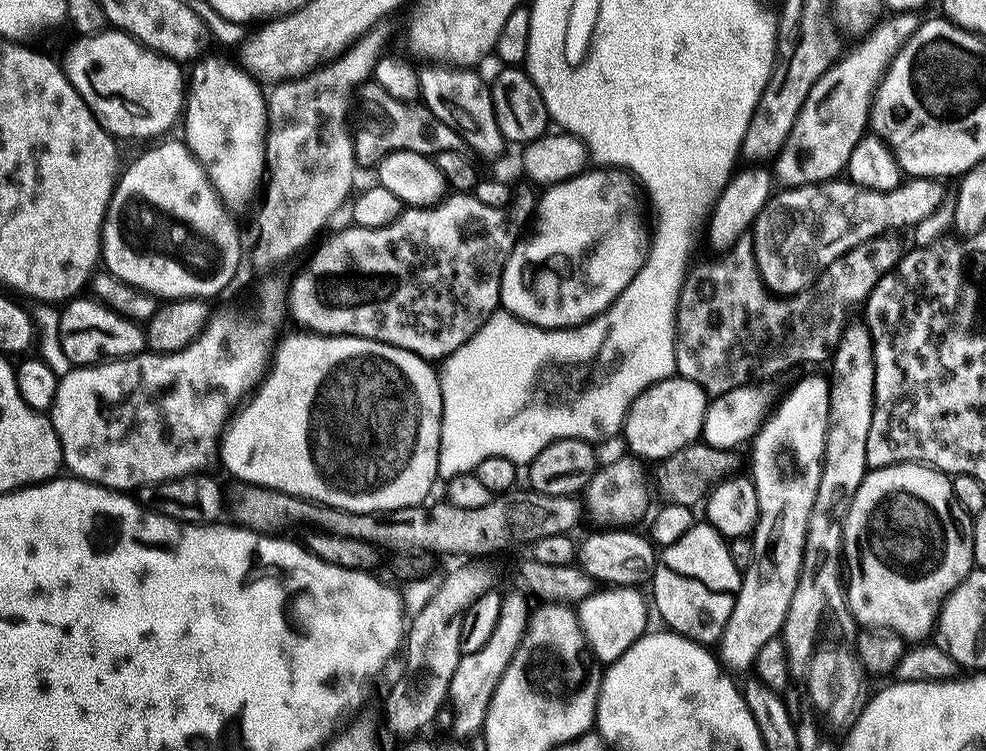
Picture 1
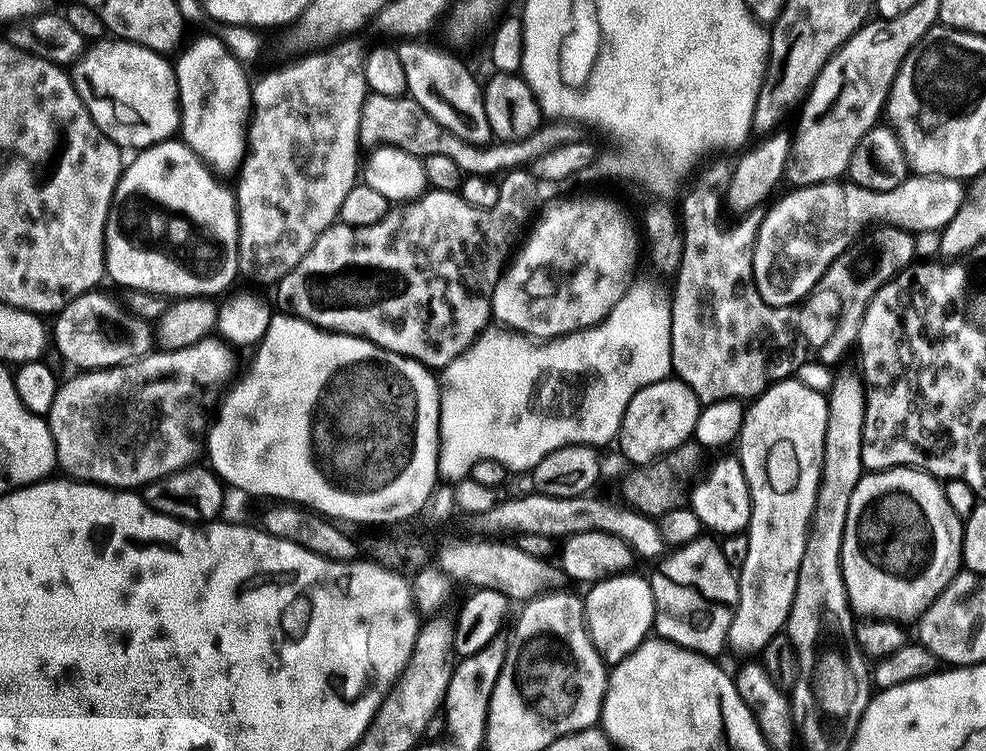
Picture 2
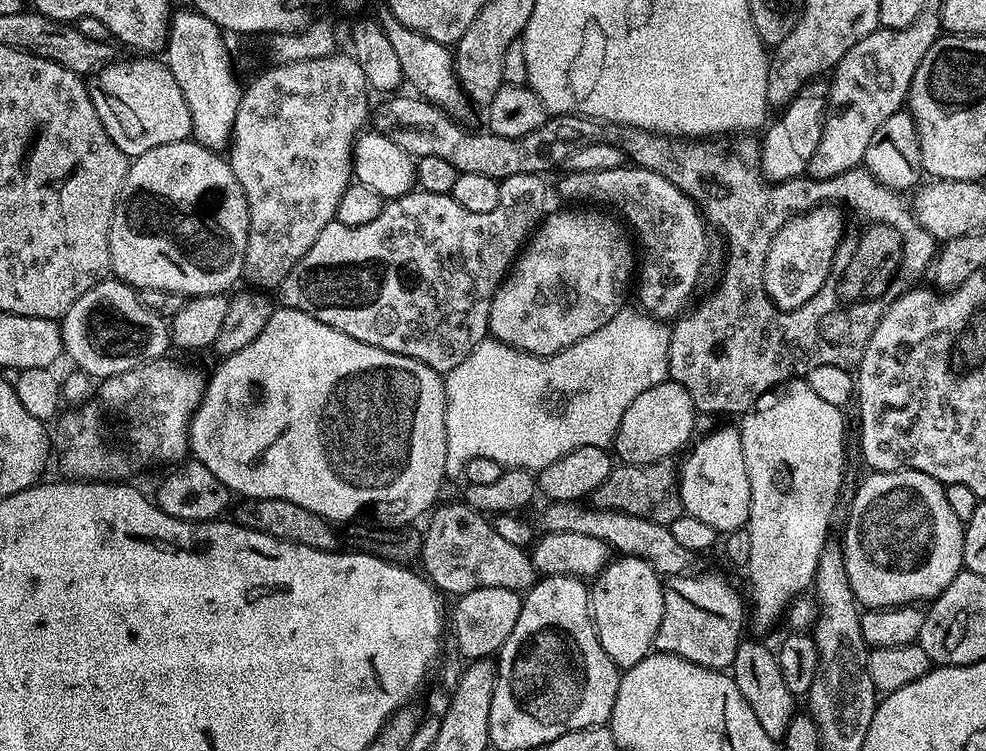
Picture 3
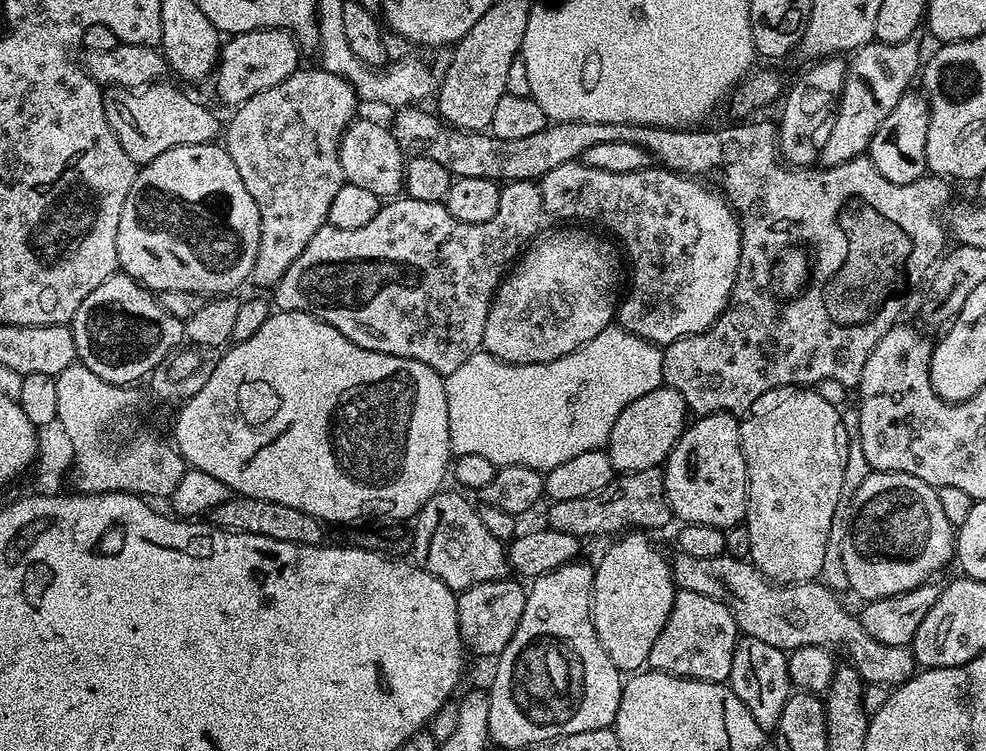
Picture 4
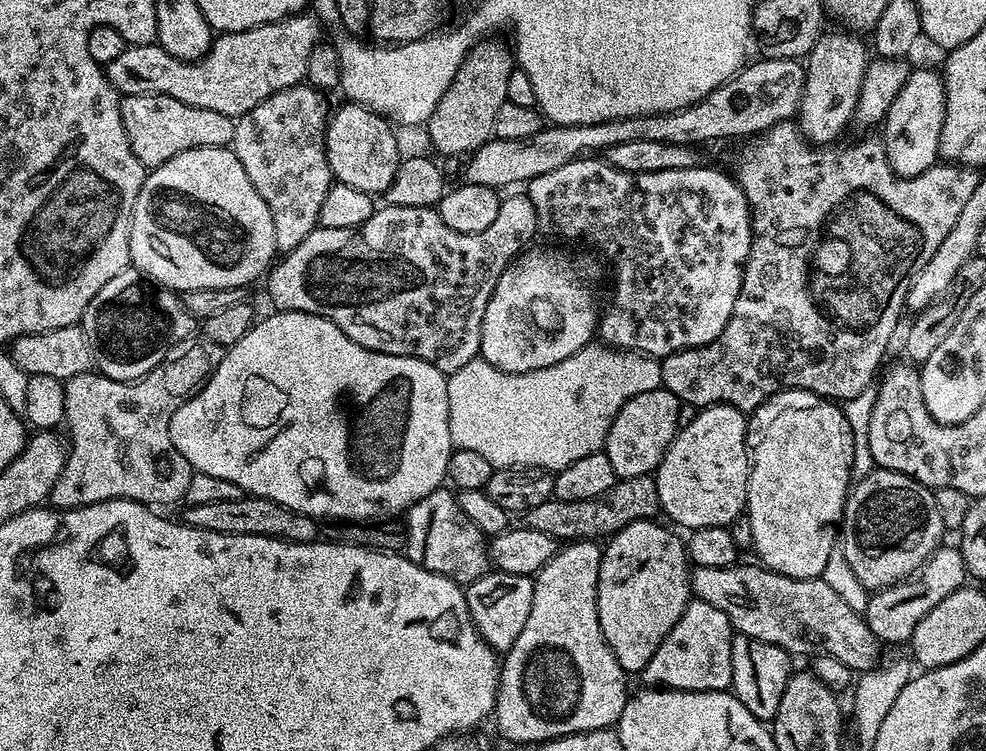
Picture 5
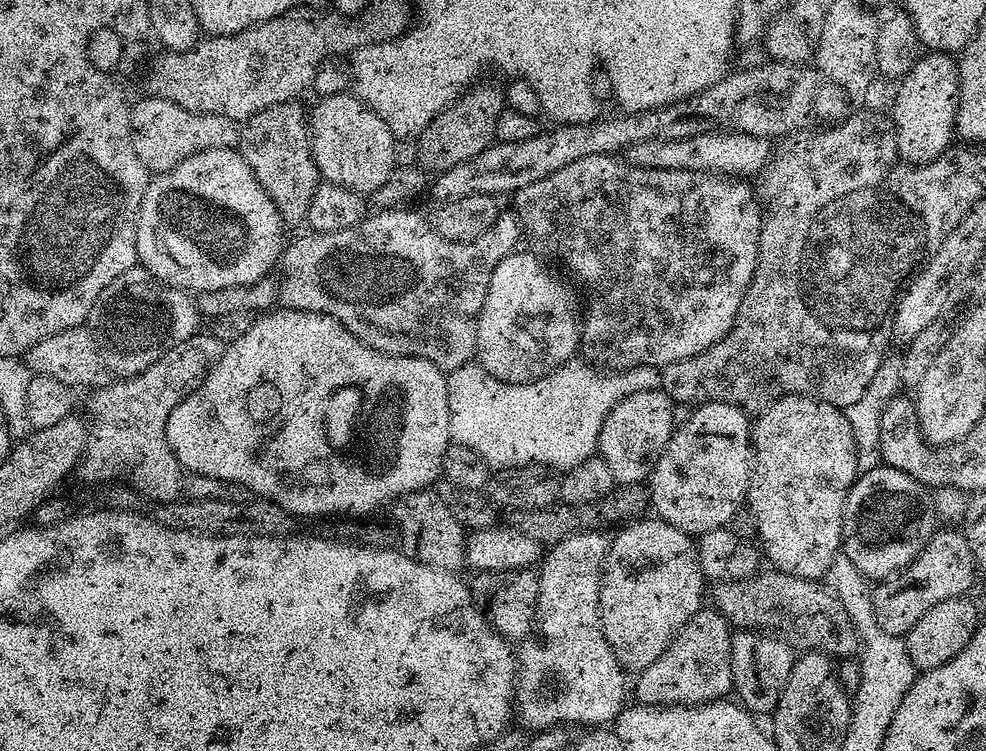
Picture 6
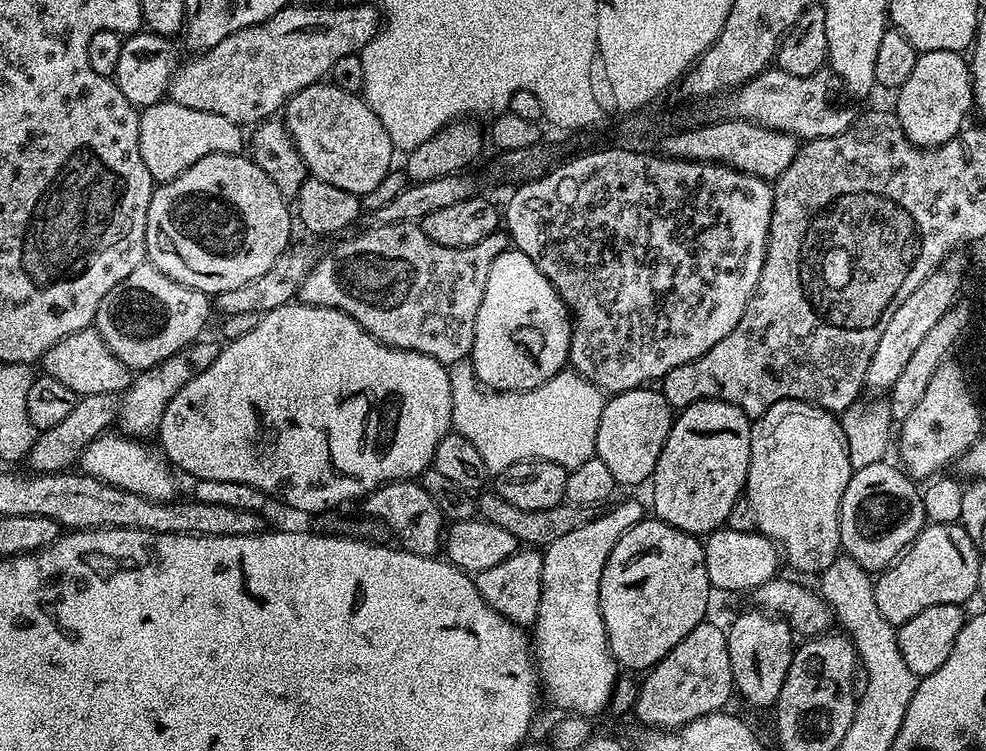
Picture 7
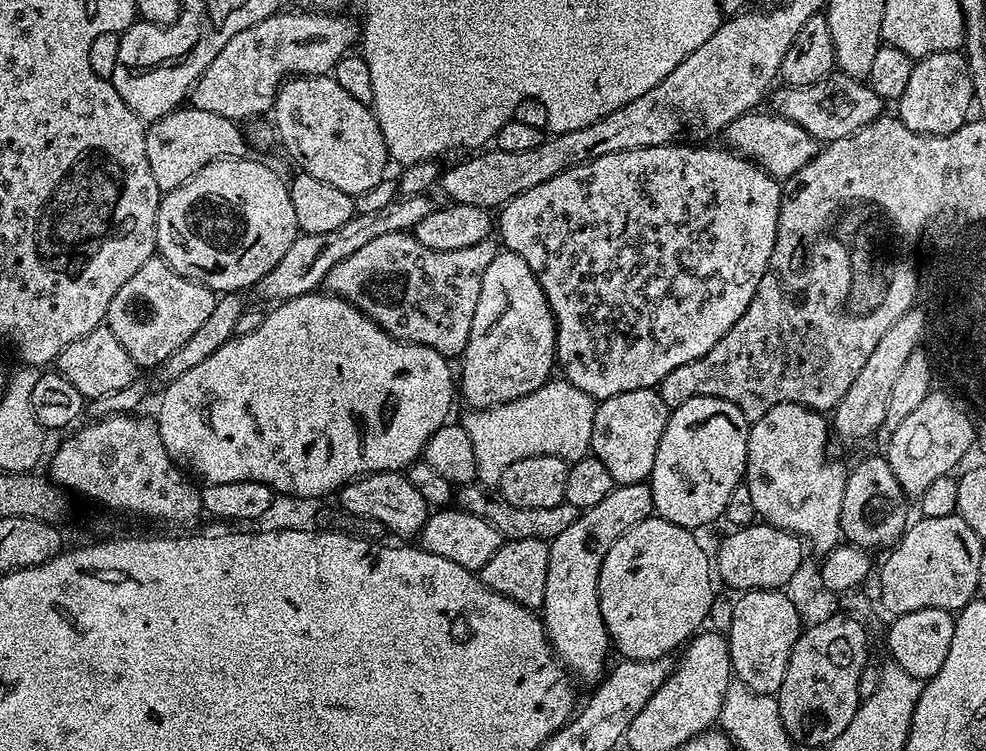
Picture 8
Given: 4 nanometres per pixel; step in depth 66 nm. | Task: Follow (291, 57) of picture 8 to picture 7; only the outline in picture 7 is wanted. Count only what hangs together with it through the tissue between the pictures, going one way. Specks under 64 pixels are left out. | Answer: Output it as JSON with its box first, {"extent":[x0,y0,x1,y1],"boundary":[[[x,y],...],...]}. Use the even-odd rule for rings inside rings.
{"extent":[167,3,382,126],"boundary":[[[371,3],[352,4],[349,8],[295,8],[278,10],[254,26],[246,26],[218,42],[218,46],[193,55],[179,65],[172,75],[167,95],[178,106],[206,110],[230,118],[241,126],[255,126],[261,120],[275,117],[288,99],[306,86],[321,83],[331,73],[334,62],[343,56],[354,56],[376,37],[382,27],[382,16]]]}

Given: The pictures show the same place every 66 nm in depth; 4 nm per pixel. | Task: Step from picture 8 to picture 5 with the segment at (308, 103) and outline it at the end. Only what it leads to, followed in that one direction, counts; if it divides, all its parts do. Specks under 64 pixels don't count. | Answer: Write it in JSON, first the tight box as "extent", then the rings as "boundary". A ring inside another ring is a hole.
{"extent":[324,102,402,194],"boundary":[[[344,102],[340,109],[331,113],[324,129],[324,149],[330,162],[333,177],[354,190],[382,194],[394,182],[394,174],[402,159],[402,151],[396,145],[393,125],[378,112],[363,104]]]}

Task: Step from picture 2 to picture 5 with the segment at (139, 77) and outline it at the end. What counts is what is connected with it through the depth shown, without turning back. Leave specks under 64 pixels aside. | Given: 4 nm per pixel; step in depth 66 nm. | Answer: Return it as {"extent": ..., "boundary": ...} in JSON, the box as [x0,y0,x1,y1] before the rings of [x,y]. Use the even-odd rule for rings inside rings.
{"extent":[120,96,236,170],"boundary":[[[126,96],[120,100],[122,126],[126,138],[130,142],[130,150],[151,170],[162,166],[174,154],[182,154],[182,150],[191,148],[222,148],[231,145],[236,125],[233,117],[218,114],[214,110],[202,110],[186,106],[186,102],[178,102],[178,98],[169,96]]]}

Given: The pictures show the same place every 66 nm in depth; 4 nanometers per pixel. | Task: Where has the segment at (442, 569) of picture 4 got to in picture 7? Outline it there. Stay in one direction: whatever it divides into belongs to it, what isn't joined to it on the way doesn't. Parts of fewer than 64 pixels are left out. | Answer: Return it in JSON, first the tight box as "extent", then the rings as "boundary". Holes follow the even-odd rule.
{"extent":[362,479,446,556],"boundary":[[[415,479],[383,484],[363,497],[362,508],[367,515],[386,522],[395,543],[404,551],[419,556],[436,556],[441,551],[446,535],[446,521],[438,506],[434,506],[434,498],[430,498],[430,494],[426,494],[426,490],[422,490],[422,486]]]}

